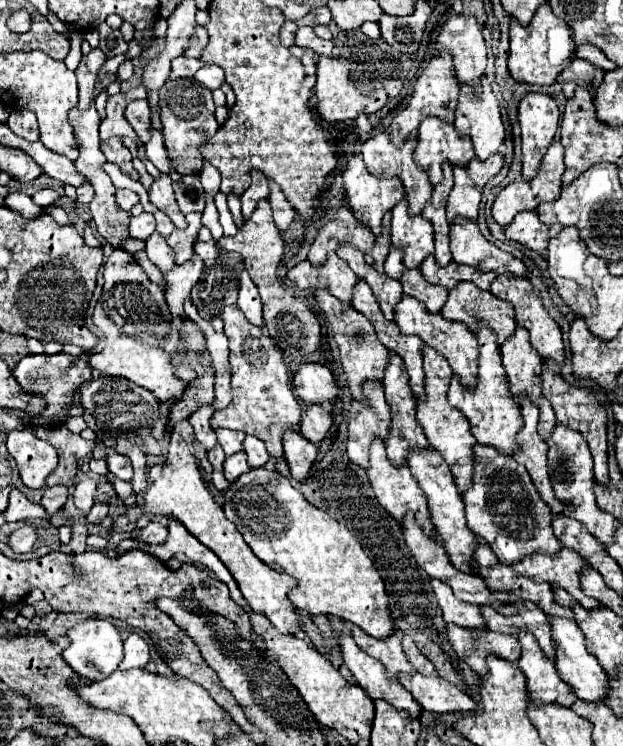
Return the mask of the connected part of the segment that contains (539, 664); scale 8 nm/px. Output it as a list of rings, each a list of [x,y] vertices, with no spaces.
[[[526,629],[518,631],[518,641],[520,641],[520,647],[522,647],[522,653],[518,657],[518,667],[522,669],[522,673],[526,675],[528,679],[528,693],[530,697],[534,697],[534,701],[538,703],[560,703],[560,705],[566,705],[570,707],[574,701],[576,701],[576,695],[572,693],[570,685],[566,685],[560,677],[558,677],[558,671],[554,669],[554,663],[544,655],[544,651],[540,649],[538,641],[534,641],[534,635]]]

